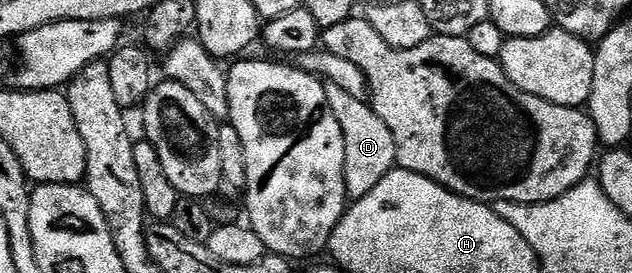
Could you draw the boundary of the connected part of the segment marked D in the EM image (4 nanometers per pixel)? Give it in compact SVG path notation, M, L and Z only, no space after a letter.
M327 84L326 97L330 101L330 109L334 109L334 117L338 117L338 125L342 125L342 137L346 141L346 165L344 180L349 200L355 201L366 197L382 177L386 177L397 166L394 133L386 129L386 121L374 113L371 102L350 97L341 86Z

